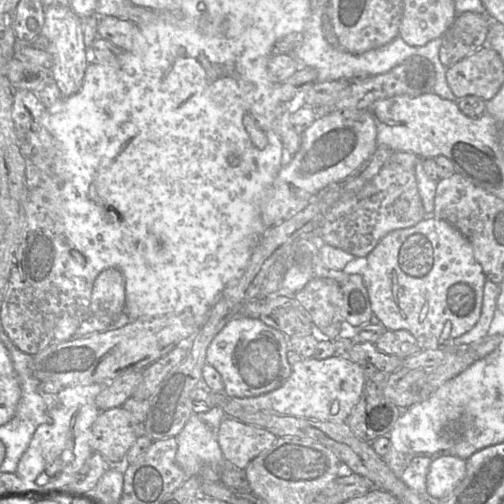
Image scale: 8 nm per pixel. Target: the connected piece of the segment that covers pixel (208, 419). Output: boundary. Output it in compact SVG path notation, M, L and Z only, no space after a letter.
M214 405L207 412L193 413L182 431L176 436L178 444L176 461L187 477L198 475L202 481L219 482L220 472L227 462L217 439L217 430L224 418L224 410Z

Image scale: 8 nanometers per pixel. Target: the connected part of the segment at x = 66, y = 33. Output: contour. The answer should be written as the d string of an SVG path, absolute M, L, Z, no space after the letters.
M50 5L45 9L45 22L40 35L48 40L48 48L45 51L53 57L52 77L64 98L72 96L81 89L89 64L84 42L83 18L68 6Z

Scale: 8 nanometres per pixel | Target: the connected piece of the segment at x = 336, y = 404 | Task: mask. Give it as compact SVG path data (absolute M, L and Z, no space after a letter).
M339 355L325 359L310 357L294 364L291 375L279 388L254 397L232 399L244 408L341 423L347 422L360 396L365 394L365 379L361 365L349 358Z

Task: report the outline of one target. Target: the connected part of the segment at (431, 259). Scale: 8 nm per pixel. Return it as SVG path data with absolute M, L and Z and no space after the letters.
M427 216L415 226L404 229L393 230L383 237L376 247L367 255L366 266L362 270L364 284L366 286L372 312L376 315L386 330L406 330L417 340L421 350L438 349L449 346L448 343L469 330L478 322L483 305L484 284L487 280L481 265L474 257L470 242L449 222L437 219L434 216Z

